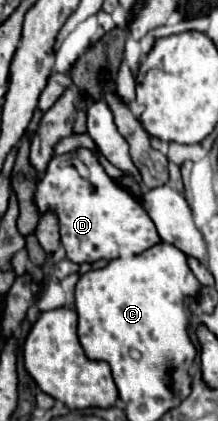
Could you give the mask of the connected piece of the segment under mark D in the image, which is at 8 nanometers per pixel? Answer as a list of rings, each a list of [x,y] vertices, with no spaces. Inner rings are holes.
[[[81,148],[79,162],[87,166],[87,178],[81,178],[73,164],[61,162],[59,156],[53,158],[35,192],[35,202],[39,210],[45,210],[45,206],[53,206],[53,210],[57,210],[61,226],[61,244],[69,260],[77,264],[91,264],[99,258],[129,258],[161,242],[151,218],[145,214],[139,200],[127,194],[125,188],[121,188],[113,178],[105,174],[93,152]]]

